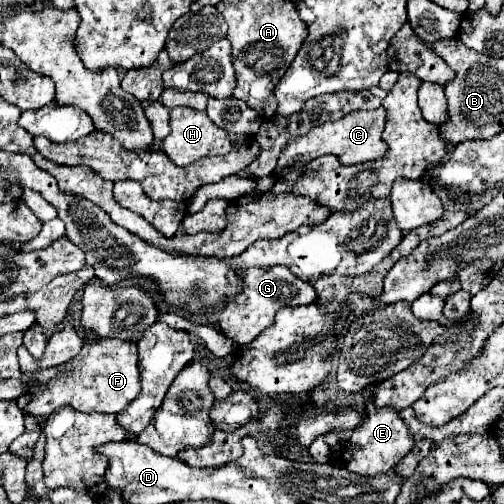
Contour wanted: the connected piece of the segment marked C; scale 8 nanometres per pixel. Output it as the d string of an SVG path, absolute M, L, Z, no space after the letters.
M380 106L378 110L372 110L372 112L352 112L338 122L316 126L300 138L290 138L286 150L282 152L282 156L278 160L274 176L278 178L280 174L286 174L292 168L302 166L318 156L324 156L324 154L338 156L342 164L360 164L360 162L368 162L368 160L380 160L388 152L388 148L386 148L388 144L382 140L384 124L386 124L386 112Z

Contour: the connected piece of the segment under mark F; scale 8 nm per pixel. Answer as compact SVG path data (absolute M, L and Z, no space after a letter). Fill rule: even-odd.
M86 340L80 354L72 360L34 372L32 376L22 372L20 380L30 394L30 402L24 408L24 414L48 416L62 406L72 406L80 412L122 412L138 394L140 394L140 376L138 376L138 352L136 342L124 340Z

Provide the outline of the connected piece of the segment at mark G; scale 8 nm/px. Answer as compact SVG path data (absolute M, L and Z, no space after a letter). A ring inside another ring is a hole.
M272 266L272 268L250 268L242 272L244 278L244 290L230 302L226 302L222 314L220 314L220 330L226 338L234 340L238 346L252 342L262 330L266 330L280 308L284 306L300 306L310 304L316 300L312 296L312 286L308 282L302 282L296 278L288 268L284 266Z

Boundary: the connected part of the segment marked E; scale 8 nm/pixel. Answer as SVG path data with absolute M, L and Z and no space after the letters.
M372 406L372 408L366 408L366 416L368 418L354 430L346 446L346 452L342 454L342 460L344 460L344 468L348 468L354 474L376 476L376 474L388 472L396 464L396 460L408 454L408 450L412 448L412 434L404 424L402 416L392 408L376 410Z

